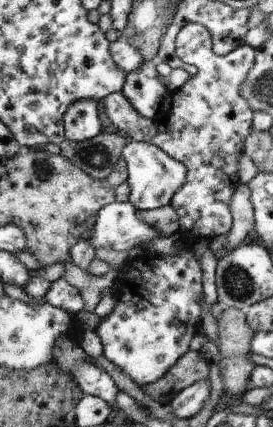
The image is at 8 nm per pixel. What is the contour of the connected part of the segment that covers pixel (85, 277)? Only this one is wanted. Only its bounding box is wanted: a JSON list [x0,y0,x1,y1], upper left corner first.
[66,263,114,312]

